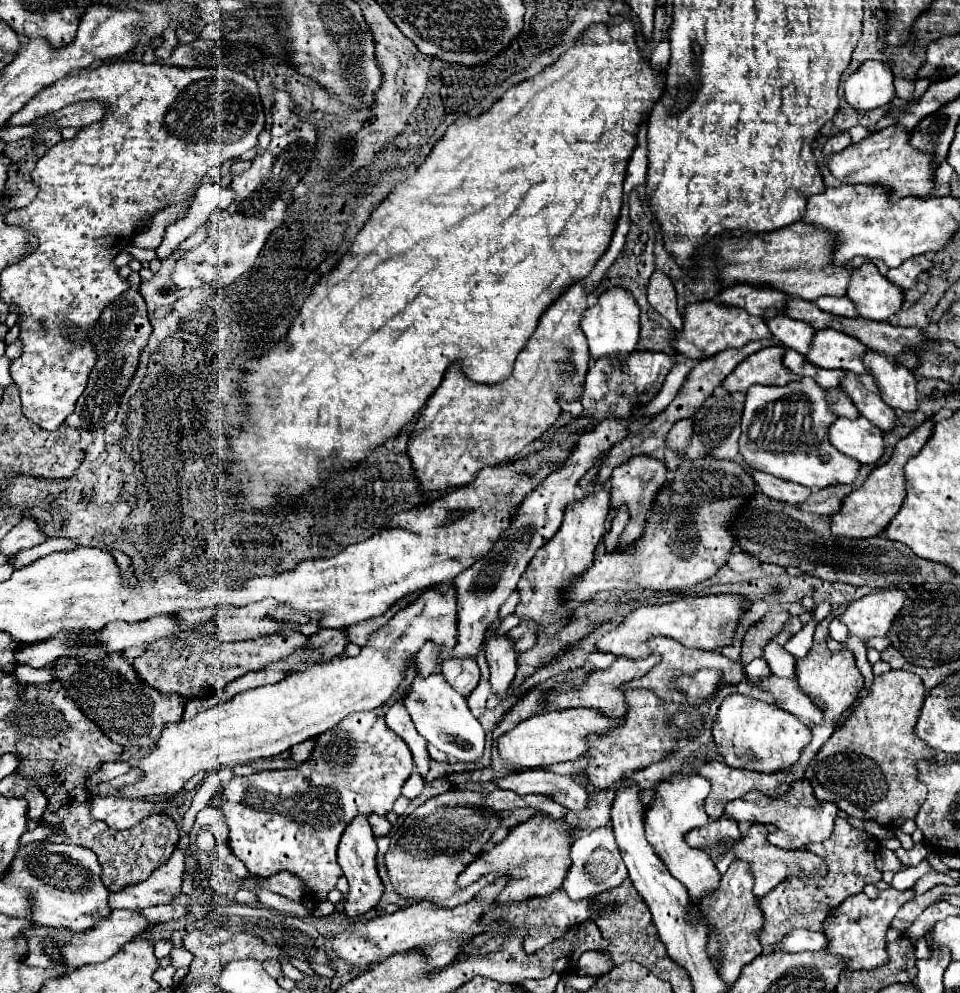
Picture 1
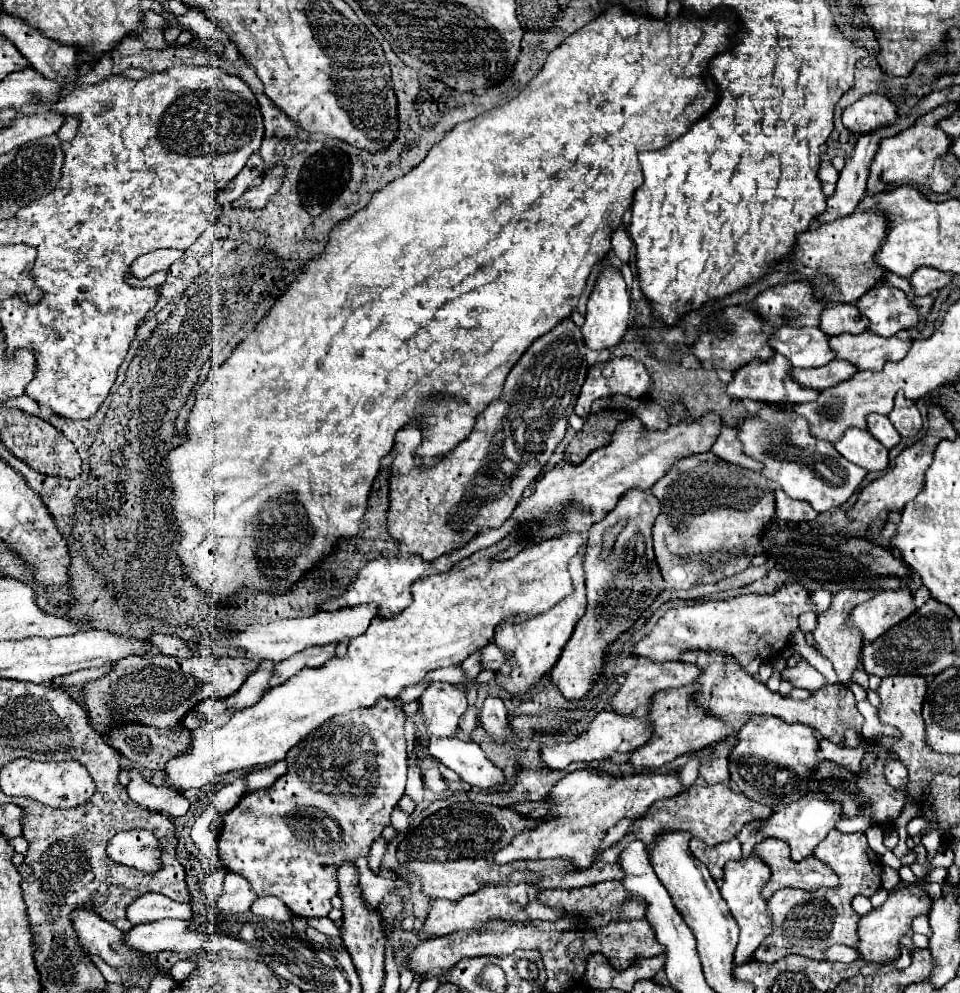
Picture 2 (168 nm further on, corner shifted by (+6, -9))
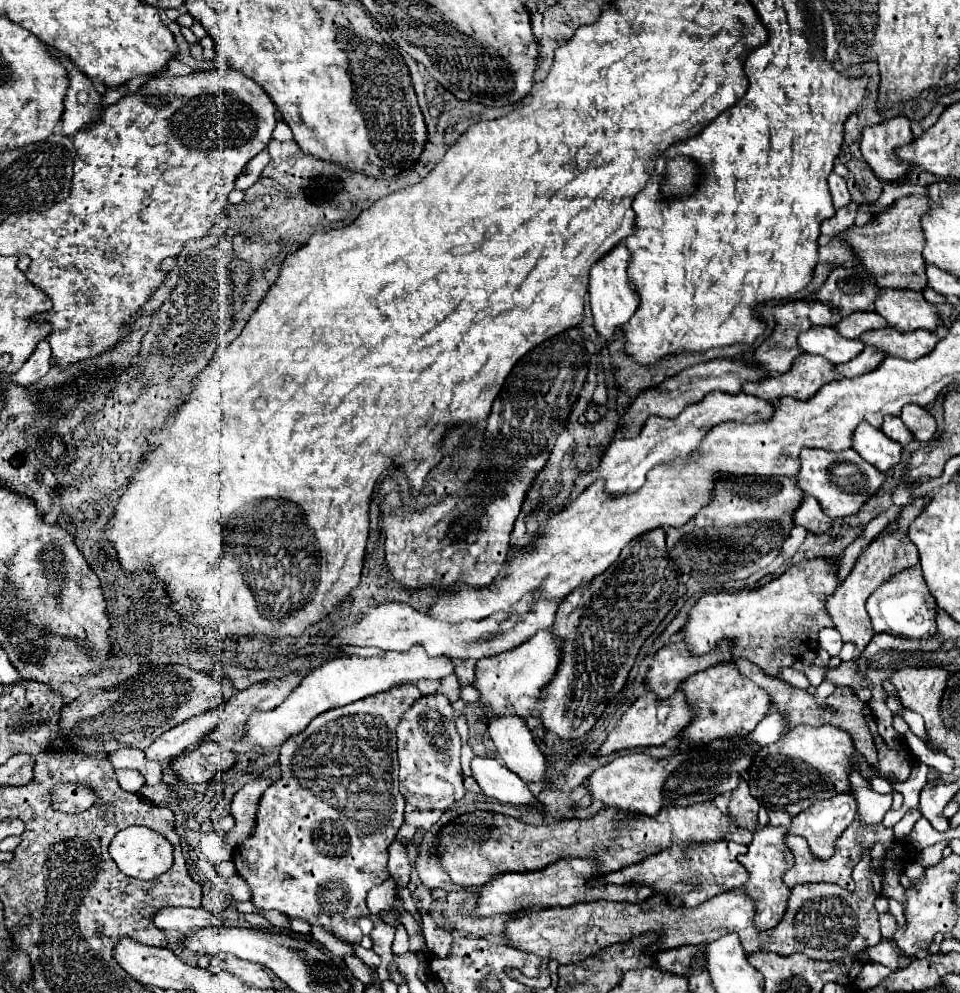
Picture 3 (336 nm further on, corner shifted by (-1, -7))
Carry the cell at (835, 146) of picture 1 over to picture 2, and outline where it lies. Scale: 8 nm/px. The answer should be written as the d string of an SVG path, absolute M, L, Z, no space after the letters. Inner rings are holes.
M823 162L821 168L819 168L819 178L823 182L823 192L825 196L833 196L835 192L835 184L839 180L839 172L833 168L831 162Z

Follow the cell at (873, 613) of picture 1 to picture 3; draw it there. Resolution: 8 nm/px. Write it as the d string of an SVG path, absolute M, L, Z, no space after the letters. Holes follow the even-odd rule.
M908 568L896 576L892 576L884 586L876 588L874 594L866 602L866 610L872 618L874 632L900 634L908 638L930 638L936 634L936 600L928 592L922 572L916 568Z

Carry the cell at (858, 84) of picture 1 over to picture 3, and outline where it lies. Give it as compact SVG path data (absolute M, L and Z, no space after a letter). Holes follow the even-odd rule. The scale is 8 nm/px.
M894 116L888 122L866 126L862 130L860 150L874 174L884 182L898 182L898 178L908 172L908 164L902 162L894 148L912 142L910 122L906 116Z

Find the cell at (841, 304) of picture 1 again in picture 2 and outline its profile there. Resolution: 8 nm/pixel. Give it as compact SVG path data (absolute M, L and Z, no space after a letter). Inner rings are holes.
M831 304L823 310L819 328L827 336L839 336L843 332L861 334L869 328L869 320L853 304Z

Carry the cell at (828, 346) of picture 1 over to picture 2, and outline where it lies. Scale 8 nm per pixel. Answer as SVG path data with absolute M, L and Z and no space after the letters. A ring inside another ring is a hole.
M873 332L863 334L839 334L829 338L831 348L839 360L855 364L859 370L879 372L885 362L899 362L907 356L913 340L911 338L881 338Z

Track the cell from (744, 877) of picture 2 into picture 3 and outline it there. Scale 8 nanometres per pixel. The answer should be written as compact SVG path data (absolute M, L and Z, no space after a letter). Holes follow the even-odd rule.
M772 826L758 828L754 832L752 842L748 844L748 852L744 856L738 856L738 862L742 862L742 866L750 874L748 882L742 886L742 890L754 902L754 908L756 908L754 924L756 924L758 930L770 930L770 928L774 928L782 920L784 910L786 910L790 888L784 886L782 874L794 864L792 852L784 844L784 834L786 832L788 832L786 828L772 828Z

